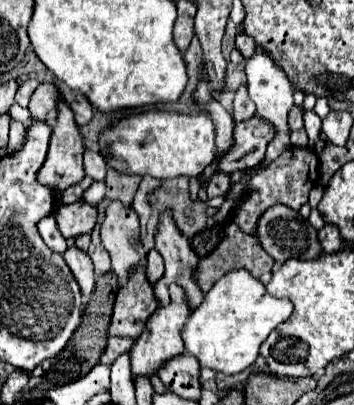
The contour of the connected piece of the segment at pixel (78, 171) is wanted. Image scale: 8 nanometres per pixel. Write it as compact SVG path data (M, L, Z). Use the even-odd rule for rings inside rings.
M61 104L57 124L51 134L45 164L37 172L37 180L51 190L65 190L85 178L83 170L83 138L75 124L73 112Z

